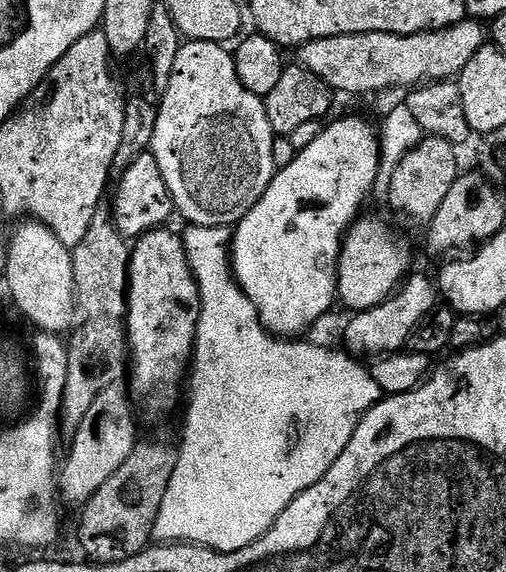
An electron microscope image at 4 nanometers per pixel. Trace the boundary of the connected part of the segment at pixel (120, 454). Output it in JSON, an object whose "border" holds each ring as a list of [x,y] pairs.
{"border":[[[126,382],[109,385],[109,389],[104,389],[97,396],[97,401],[93,401],[93,406],[89,408],[89,413],[85,413],[85,421],[81,421],[78,431],[70,436],[71,448],[68,451],[66,448],[59,478],[62,498],[68,504],[87,504],[101,485],[105,484],[133,453],[137,437],[135,407],[131,404],[131,399],[133,400],[133,395]]]}

